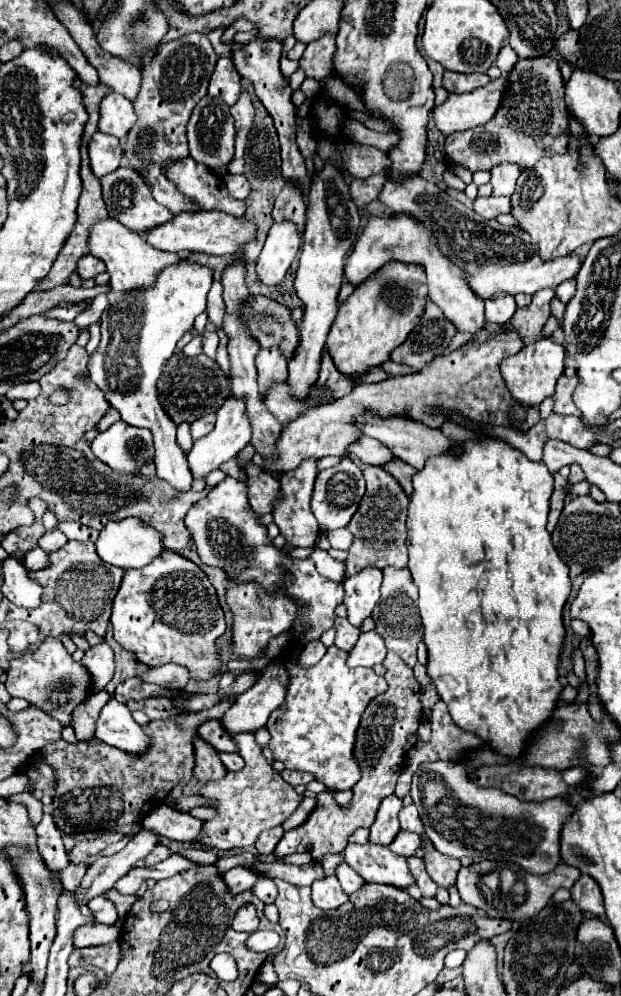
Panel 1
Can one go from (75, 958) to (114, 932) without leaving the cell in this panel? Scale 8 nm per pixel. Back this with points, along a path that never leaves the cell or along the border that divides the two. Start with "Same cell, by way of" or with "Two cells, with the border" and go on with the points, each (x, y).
Two cells, with the border (75, 948), (83, 949), (86, 947), (97, 947), (98, 945), (115, 943), (118, 941)

